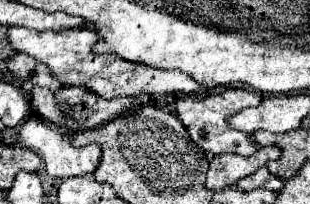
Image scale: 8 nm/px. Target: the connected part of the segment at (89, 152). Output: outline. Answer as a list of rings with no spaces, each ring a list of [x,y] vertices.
[[[26,120],[26,124],[22,126],[22,130],[18,134],[18,144],[30,148],[32,152],[36,152],[44,160],[44,168],[46,168],[46,172],[52,178],[84,176],[88,172],[94,172],[100,166],[100,160],[102,160],[102,148],[98,144],[90,144],[90,146],[84,146],[84,148],[76,148],[58,130],[50,128],[48,124],[44,124],[40,120],[38,122],[36,120]]]

